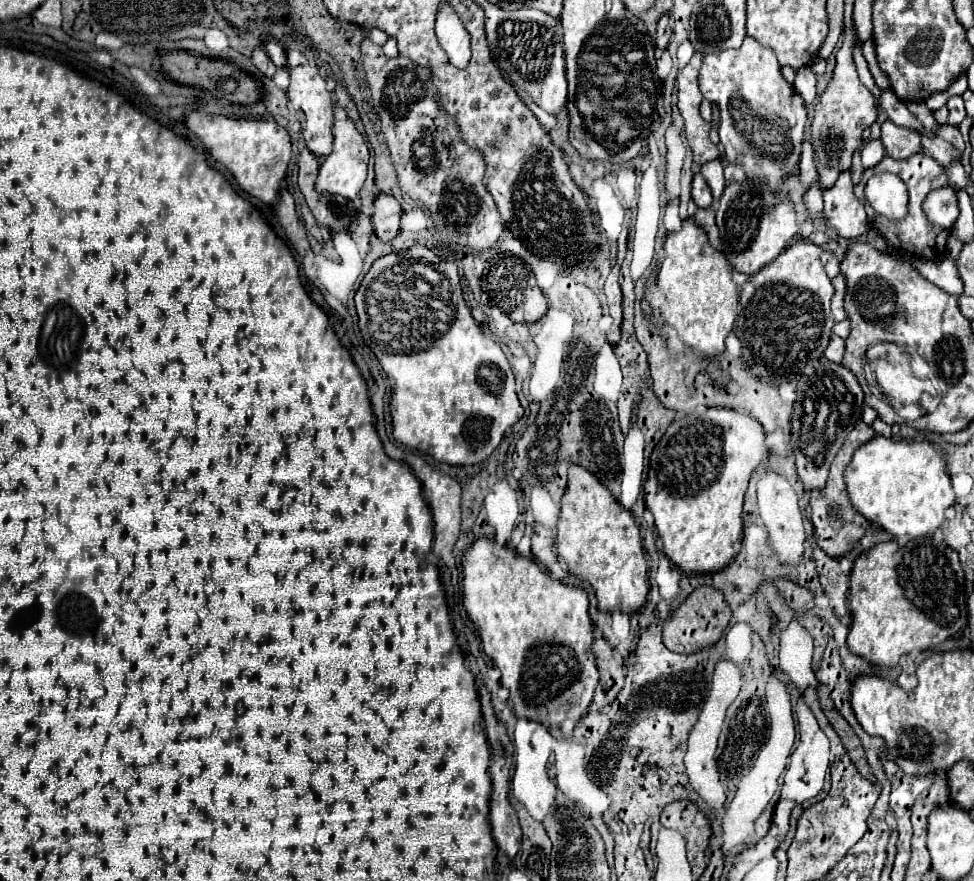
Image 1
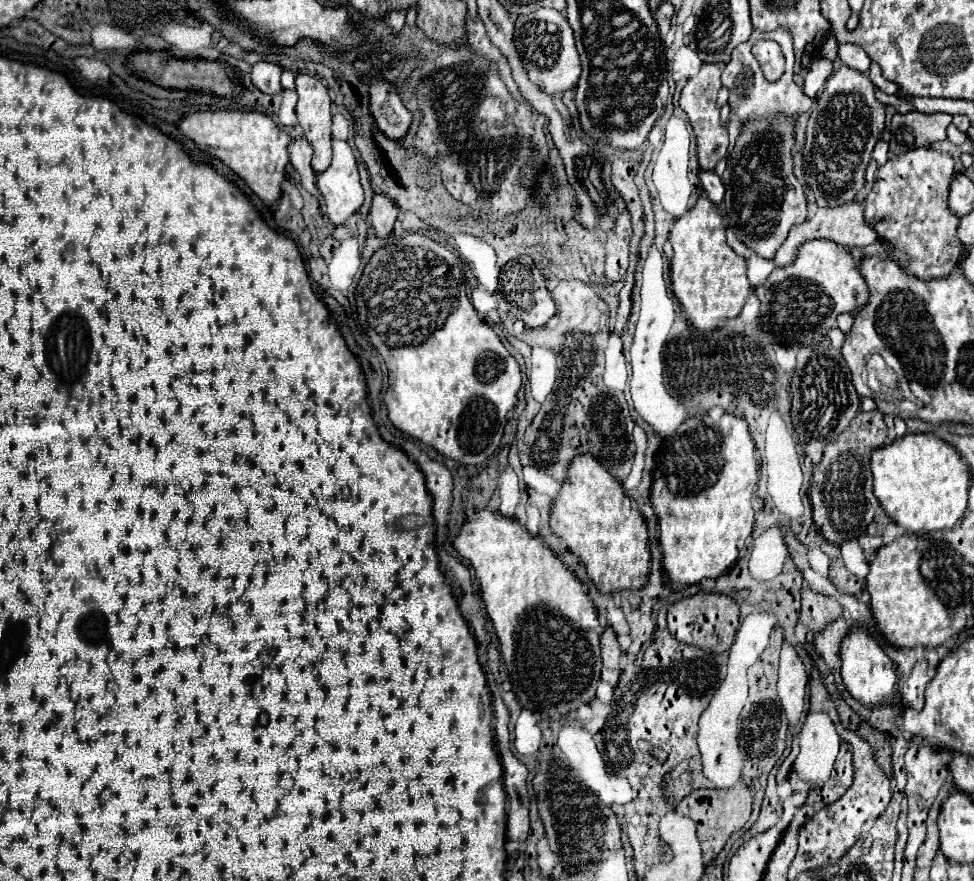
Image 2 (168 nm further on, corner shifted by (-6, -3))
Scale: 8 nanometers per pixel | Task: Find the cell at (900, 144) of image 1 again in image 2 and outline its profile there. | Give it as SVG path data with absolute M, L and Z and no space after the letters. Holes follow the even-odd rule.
M912 110L908 114L896 114L890 126L890 152L904 154L914 148L924 148L940 142L946 138L946 128L950 122L952 116L944 112L924 114Z

